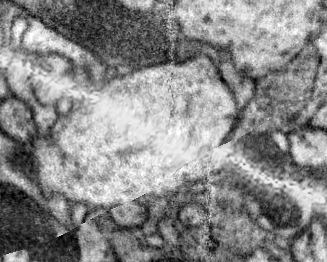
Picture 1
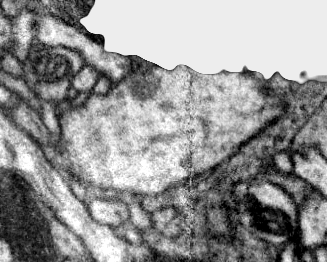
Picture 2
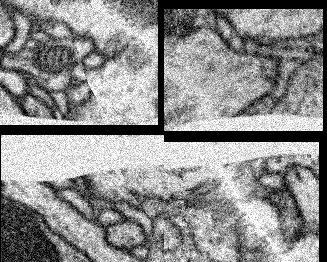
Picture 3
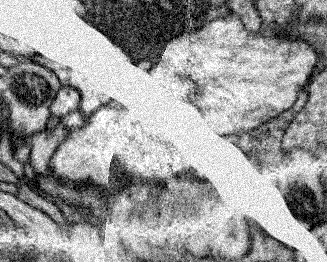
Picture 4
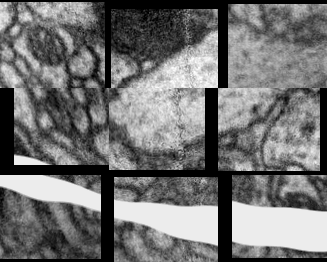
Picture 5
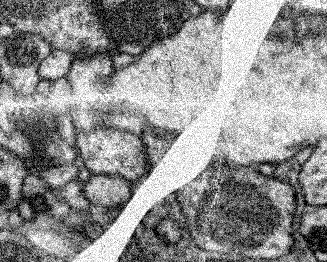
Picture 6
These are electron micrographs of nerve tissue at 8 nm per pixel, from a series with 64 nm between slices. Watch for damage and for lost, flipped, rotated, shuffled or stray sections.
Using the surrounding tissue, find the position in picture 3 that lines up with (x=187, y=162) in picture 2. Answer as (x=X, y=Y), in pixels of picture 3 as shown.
(x=180, y=181)

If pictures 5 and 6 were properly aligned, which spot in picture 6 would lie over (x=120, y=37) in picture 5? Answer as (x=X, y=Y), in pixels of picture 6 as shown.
(x=96, y=29)

